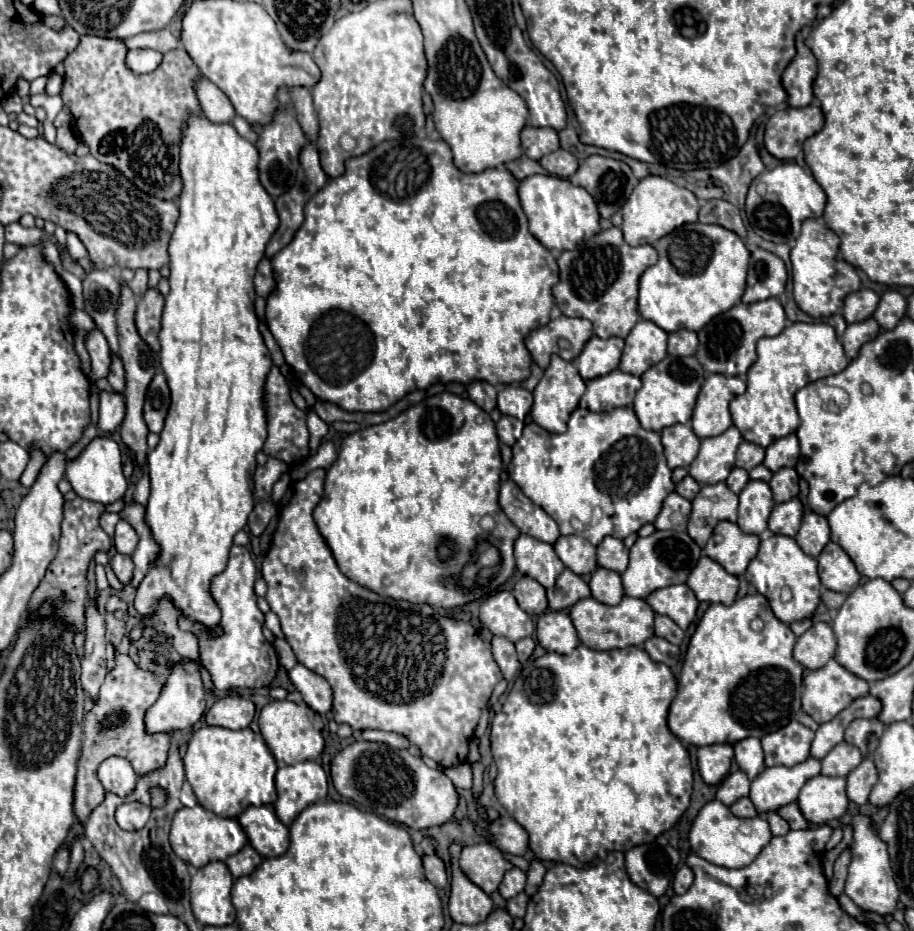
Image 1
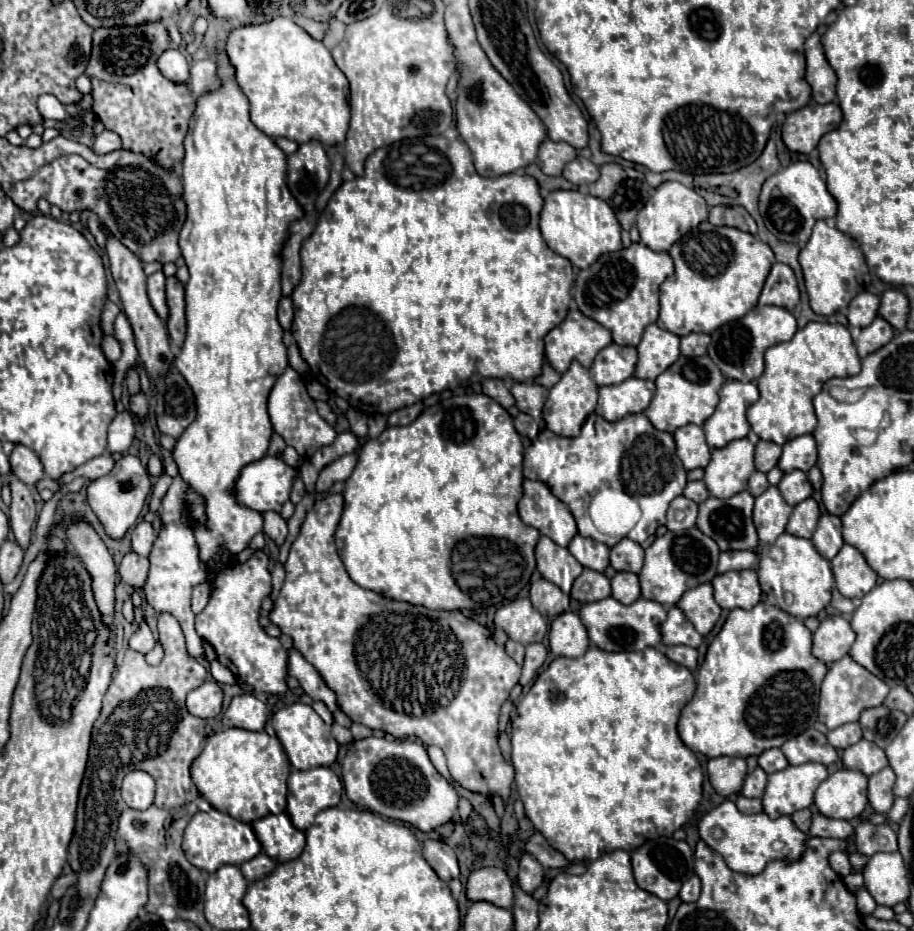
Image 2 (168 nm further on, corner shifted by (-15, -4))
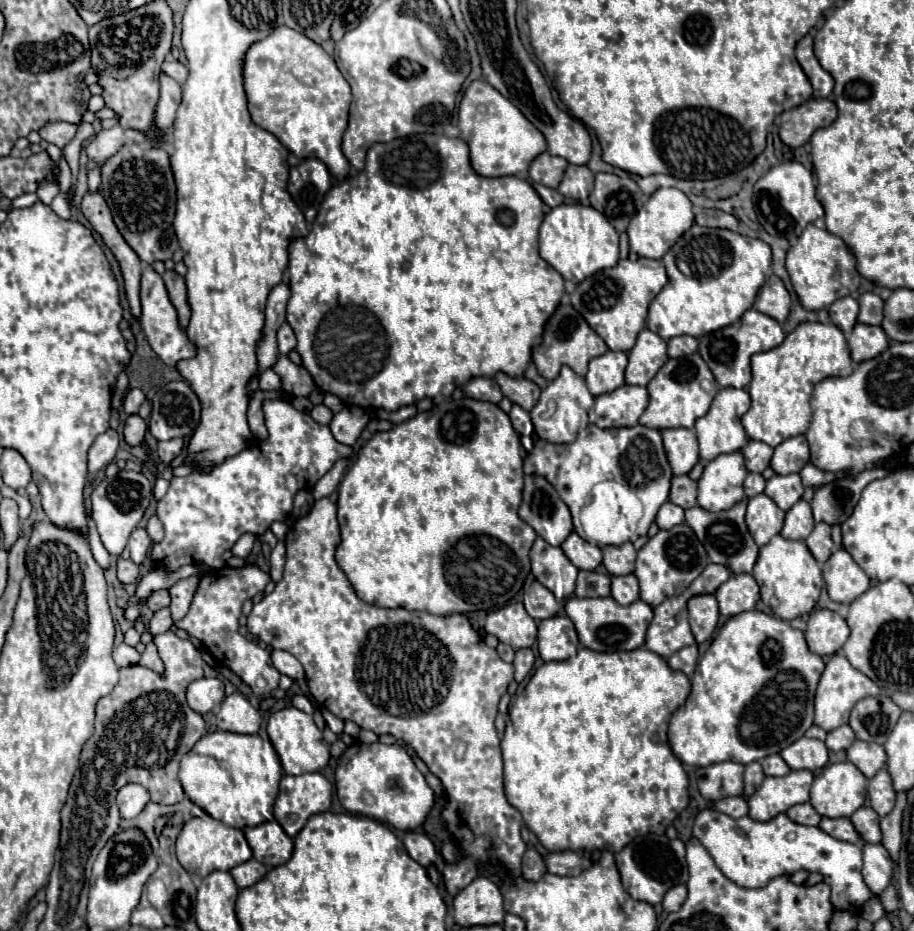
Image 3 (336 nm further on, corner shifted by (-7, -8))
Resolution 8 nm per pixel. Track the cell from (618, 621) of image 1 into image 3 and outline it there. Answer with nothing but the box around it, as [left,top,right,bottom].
[565,596,653,652]

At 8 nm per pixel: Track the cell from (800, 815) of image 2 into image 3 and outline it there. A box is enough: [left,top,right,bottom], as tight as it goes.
[787,802,821,826]

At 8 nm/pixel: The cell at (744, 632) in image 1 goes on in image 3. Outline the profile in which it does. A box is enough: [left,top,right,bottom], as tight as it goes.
[669,610,823,766]

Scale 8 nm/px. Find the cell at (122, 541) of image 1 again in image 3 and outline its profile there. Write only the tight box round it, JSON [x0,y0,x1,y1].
[129,528,151,564]

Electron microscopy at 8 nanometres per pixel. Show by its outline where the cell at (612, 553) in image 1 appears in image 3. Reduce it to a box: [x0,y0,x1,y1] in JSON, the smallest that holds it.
[603,542,637,576]

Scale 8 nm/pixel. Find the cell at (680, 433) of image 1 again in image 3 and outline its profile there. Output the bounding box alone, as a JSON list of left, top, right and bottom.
[661,428,699,476]

